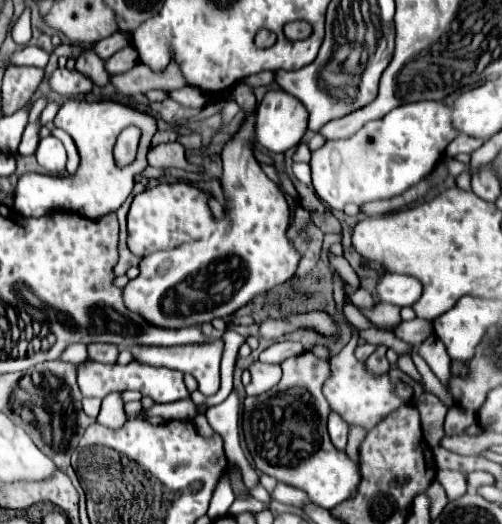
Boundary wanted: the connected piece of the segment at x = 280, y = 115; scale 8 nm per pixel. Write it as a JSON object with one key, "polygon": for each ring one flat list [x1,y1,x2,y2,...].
{"polygon":[[284,89,264,95,256,111,256,141,272,153,296,147,308,127,306,107]]}

